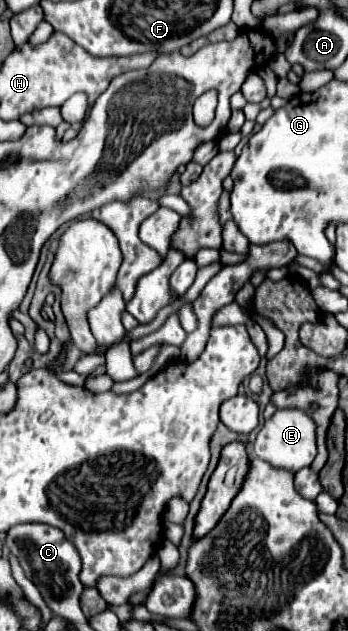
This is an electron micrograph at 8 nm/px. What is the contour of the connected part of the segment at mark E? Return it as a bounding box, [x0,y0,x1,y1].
[254,409,316,471]

